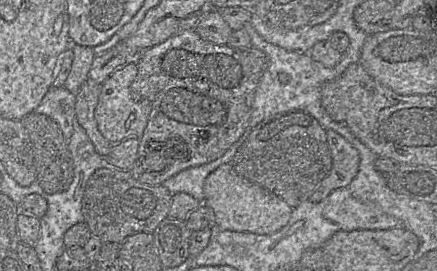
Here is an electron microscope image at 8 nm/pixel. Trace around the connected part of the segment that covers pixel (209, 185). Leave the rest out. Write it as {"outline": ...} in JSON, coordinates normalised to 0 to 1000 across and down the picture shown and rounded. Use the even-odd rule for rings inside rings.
{"outline":[[[526,601],[501,613],[478,642],[467,672],[467,712],[465,753],[485,771],[490,827],[510,849],[625,863],[659,823],[670,775],[636,723],[547,649]]]}

